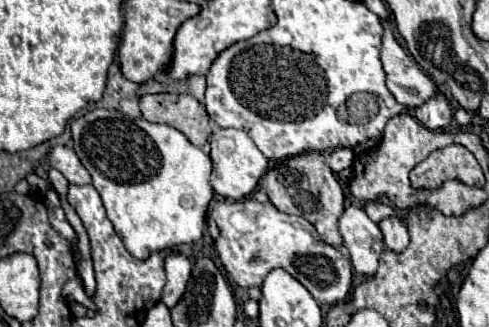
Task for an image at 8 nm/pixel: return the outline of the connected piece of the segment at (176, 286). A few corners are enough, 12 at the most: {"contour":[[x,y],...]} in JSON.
{"contour":[[176,254],[164,260],[166,286],[162,302],[178,304],[186,290],[192,264]]}

